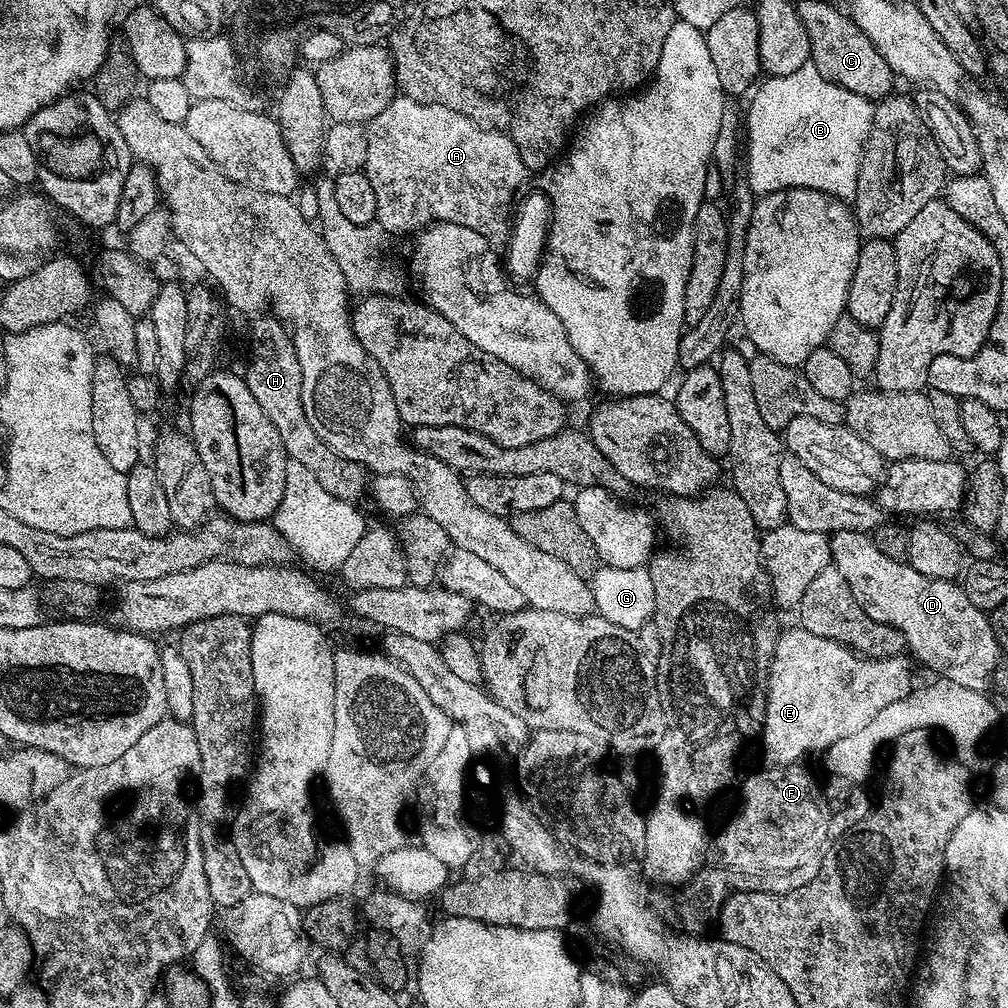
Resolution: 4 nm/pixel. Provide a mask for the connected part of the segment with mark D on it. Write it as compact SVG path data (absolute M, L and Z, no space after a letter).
M837 532L831 537L832 564L846 578L854 595L862 595L884 611L888 625L897 628L904 636L907 651L913 652L937 677L954 682L958 686L973 688L975 692L984 692L993 683L996 665L1001 663L1002 653L992 633L992 621L985 612L970 598L966 598L963 587L951 580L930 578L918 574L907 562L886 558L878 546L874 546L867 532Z

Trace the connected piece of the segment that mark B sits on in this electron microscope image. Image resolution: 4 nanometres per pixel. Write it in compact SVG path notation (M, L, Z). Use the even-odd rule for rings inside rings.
M811 66L794 70L794 74L768 76L765 81L764 85L761 83L751 93L752 105L748 108L748 114L746 110L746 183L756 194L784 192L790 188L815 188L817 192L831 194L833 199L842 202L853 201L862 155L873 122L873 103L854 94L853 91L844 90L837 84L823 79L822 74L818 74L818 70Z

